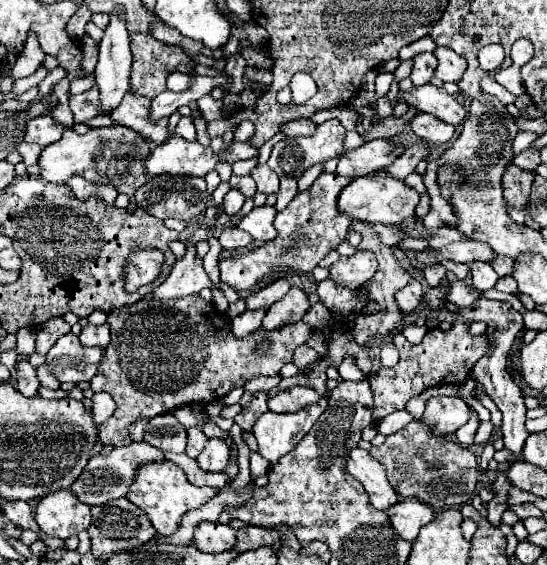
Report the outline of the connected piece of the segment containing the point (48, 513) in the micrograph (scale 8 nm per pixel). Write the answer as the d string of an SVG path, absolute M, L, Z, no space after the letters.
M59 490L39 500L35 522L45 534L67 540L69 536L77 536L81 530L89 528L91 512L71 490Z

